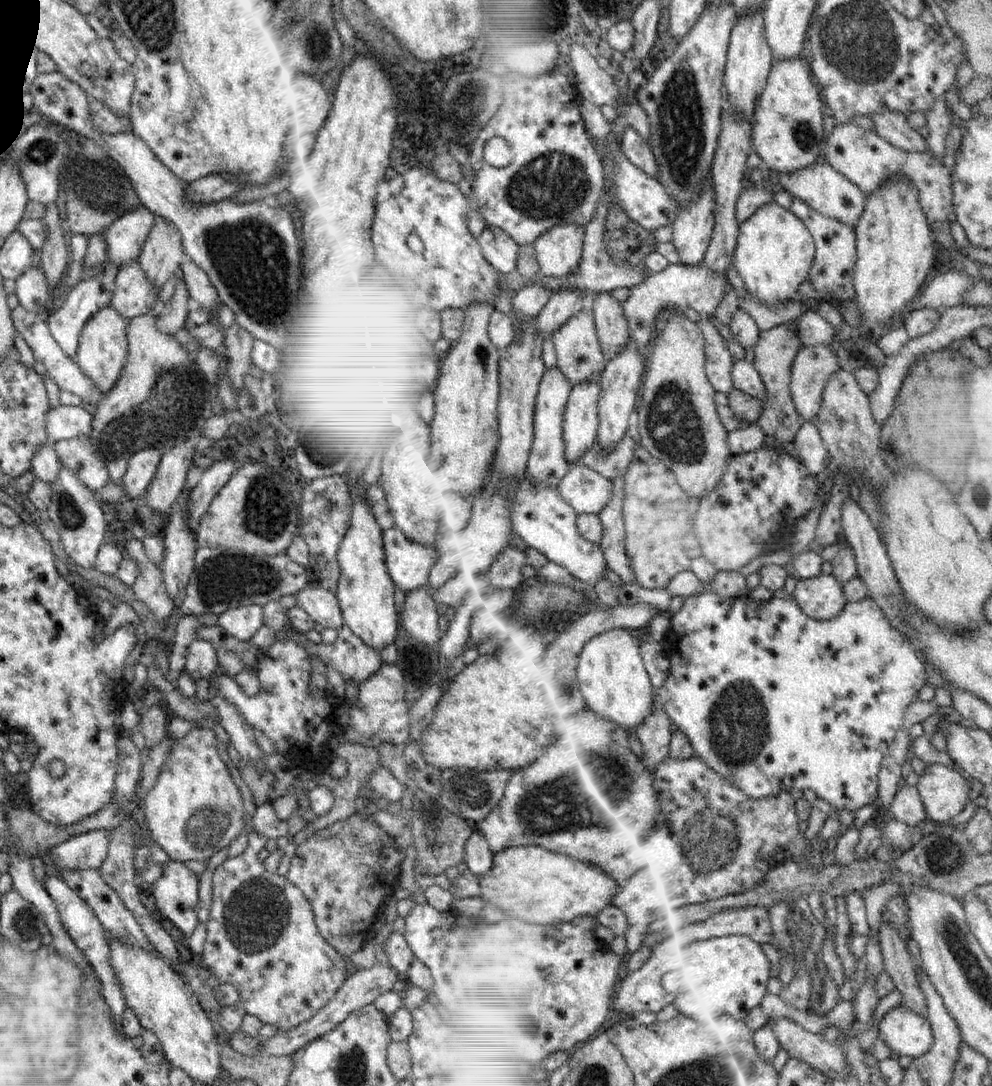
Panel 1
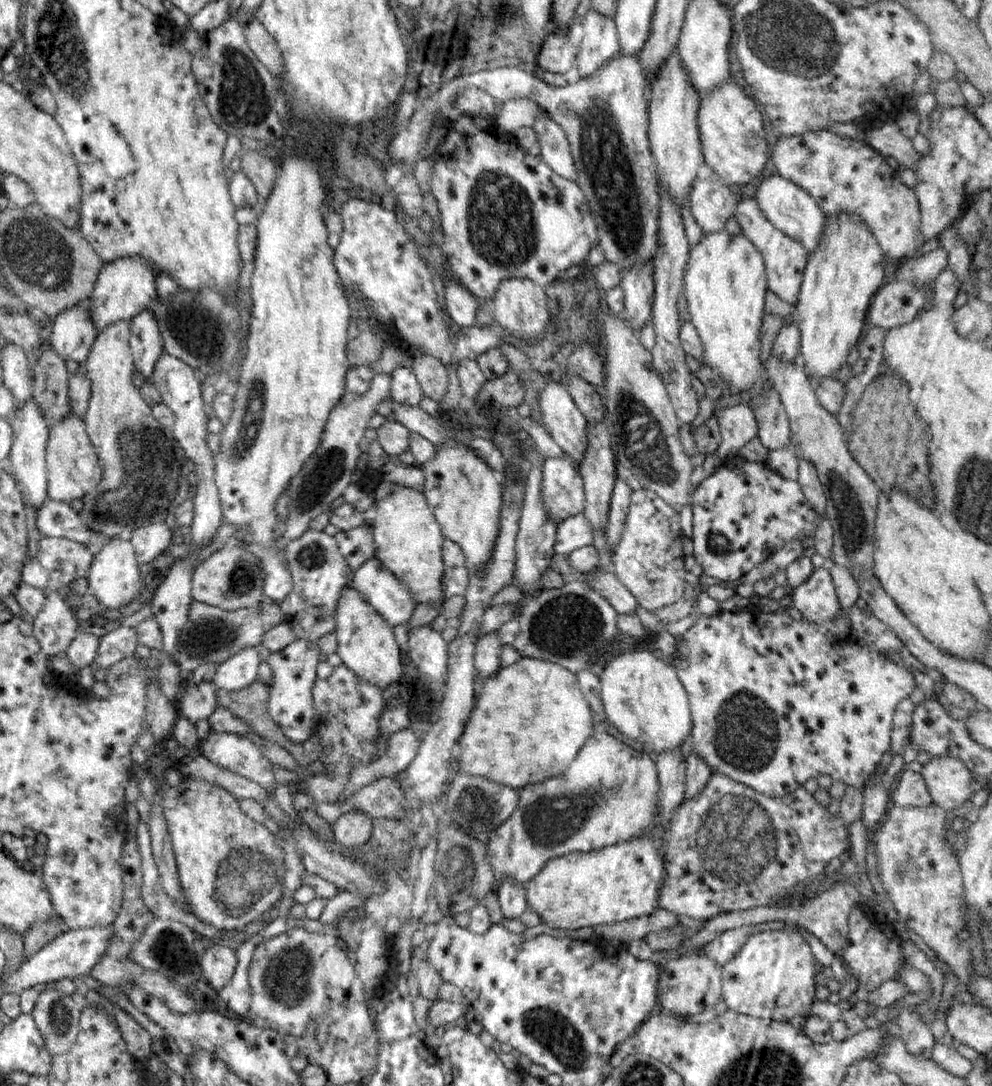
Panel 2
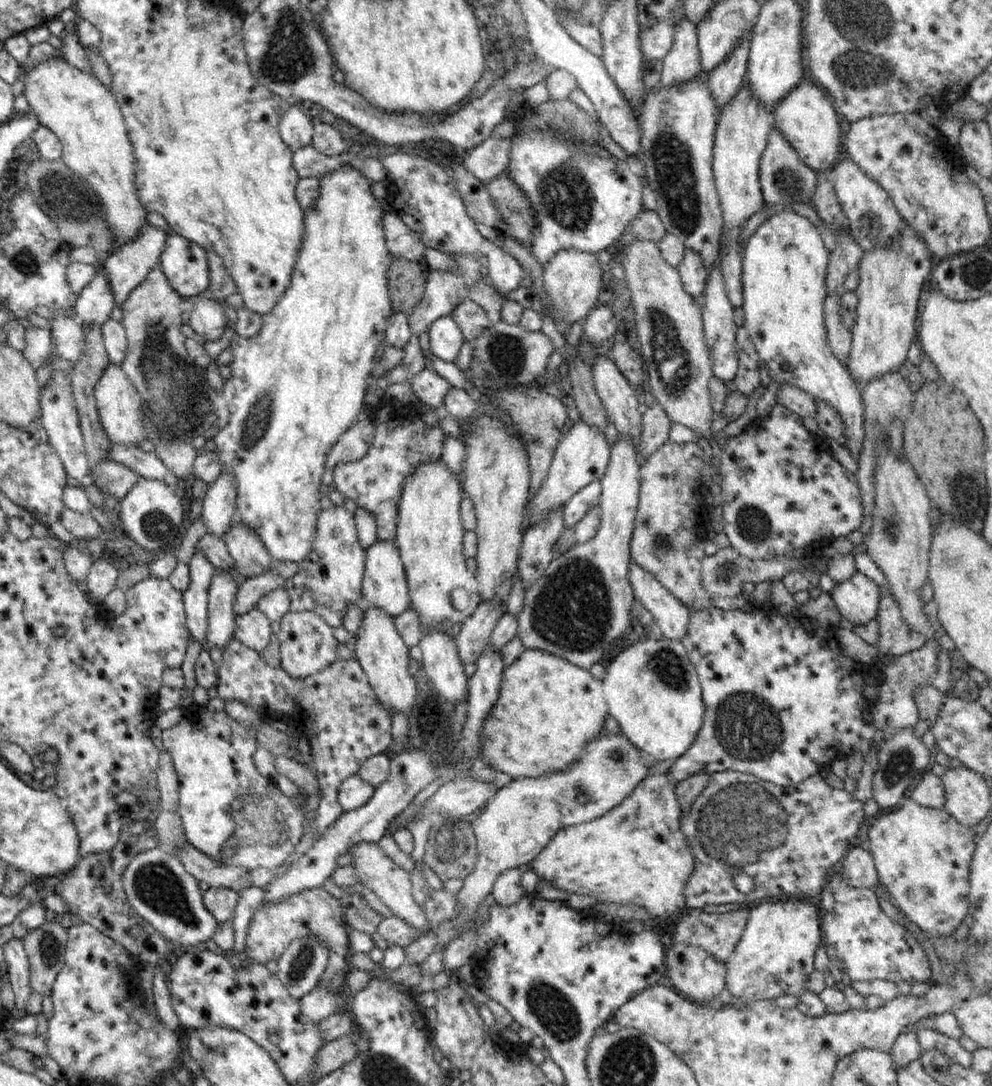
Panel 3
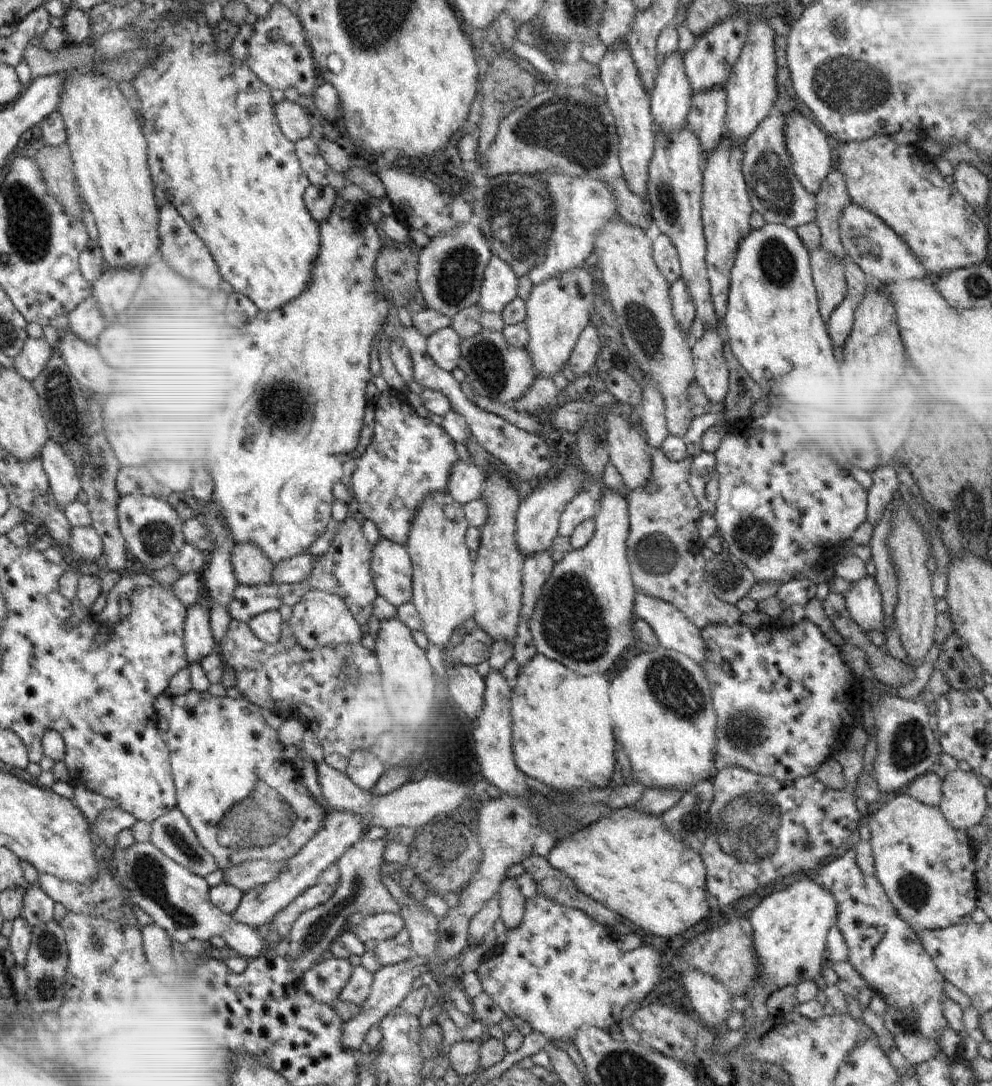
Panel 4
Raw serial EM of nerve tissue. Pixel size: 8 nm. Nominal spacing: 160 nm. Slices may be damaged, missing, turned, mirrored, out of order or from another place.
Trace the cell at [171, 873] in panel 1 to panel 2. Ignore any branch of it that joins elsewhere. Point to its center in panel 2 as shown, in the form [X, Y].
[218, 964]

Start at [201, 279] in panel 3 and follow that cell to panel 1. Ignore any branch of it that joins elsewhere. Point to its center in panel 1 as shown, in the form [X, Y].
[172, 320]

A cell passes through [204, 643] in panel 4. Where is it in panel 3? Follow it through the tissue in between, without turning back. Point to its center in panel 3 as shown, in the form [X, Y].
[195, 600]

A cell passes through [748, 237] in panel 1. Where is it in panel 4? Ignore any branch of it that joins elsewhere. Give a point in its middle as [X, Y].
[773, 324]

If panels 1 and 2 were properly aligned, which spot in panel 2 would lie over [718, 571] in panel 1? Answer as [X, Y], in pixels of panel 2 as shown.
[716, 581]

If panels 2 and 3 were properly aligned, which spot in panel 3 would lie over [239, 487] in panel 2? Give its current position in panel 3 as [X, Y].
[268, 429]

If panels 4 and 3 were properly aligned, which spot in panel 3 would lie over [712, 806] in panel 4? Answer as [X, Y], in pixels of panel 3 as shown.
[708, 802]

